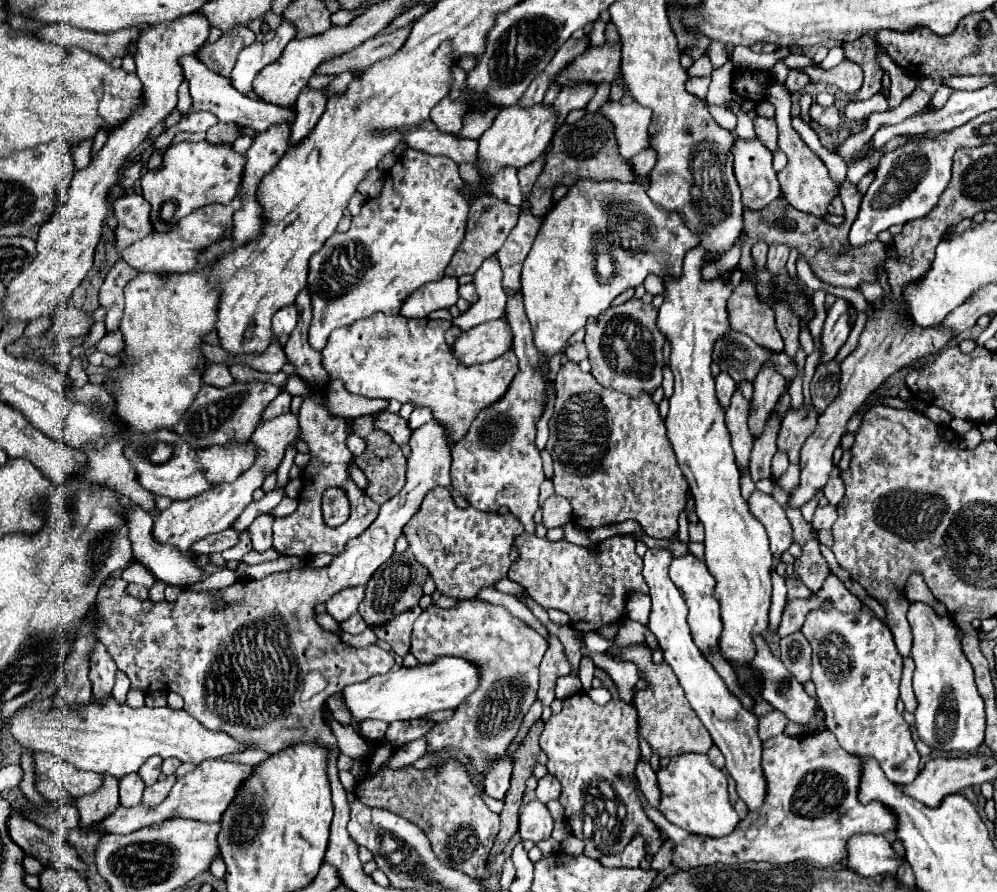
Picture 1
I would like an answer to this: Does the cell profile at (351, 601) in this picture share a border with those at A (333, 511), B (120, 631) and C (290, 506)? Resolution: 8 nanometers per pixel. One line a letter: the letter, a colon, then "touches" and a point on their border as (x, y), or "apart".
A: apart
B: touches (342, 590)
C: apart

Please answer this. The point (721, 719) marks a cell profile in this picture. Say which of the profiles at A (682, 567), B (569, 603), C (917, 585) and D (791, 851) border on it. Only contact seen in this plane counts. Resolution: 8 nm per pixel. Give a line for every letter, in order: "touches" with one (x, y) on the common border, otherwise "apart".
A: touches (687, 608)
B: touches (643, 576)
C: apart
D: touches (765, 778)

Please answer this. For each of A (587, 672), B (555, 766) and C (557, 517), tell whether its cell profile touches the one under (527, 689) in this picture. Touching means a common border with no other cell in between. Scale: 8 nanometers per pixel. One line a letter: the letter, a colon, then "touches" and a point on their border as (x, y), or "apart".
A: apart
B: apart
C: apart

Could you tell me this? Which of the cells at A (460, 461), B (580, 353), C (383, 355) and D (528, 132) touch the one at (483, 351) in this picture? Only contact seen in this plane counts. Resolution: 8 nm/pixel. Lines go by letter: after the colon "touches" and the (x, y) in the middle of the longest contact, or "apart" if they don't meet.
A: touches (512, 334)
B: apart
C: touches (476, 364)
D: apart

